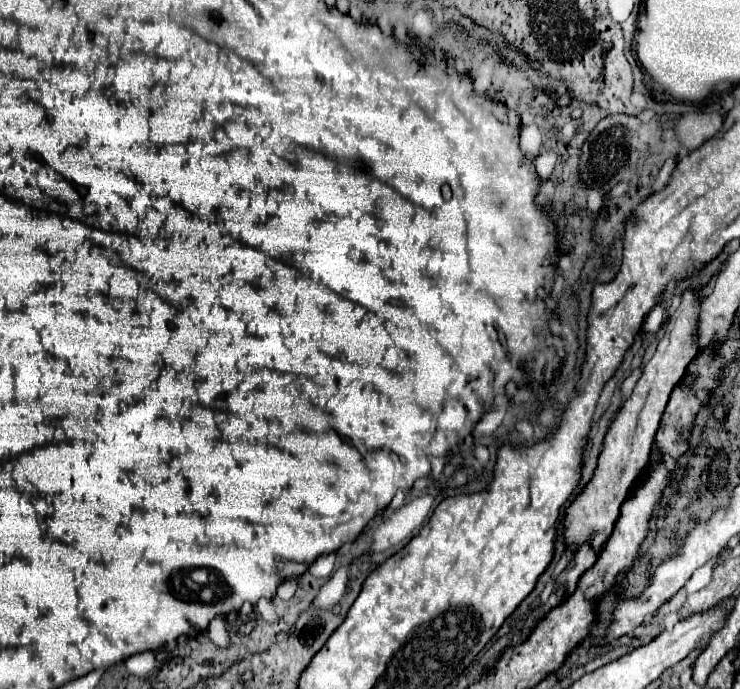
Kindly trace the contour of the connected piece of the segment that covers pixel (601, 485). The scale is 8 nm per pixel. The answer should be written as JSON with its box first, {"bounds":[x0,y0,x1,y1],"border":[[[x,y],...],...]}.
{"bounds":[561,288,703,550],"border":[[[689,288],[683,292],[679,308],[673,312],[673,316],[667,322],[665,334],[657,344],[657,350],[653,358],[643,366],[643,374],[631,394],[631,398],[623,404],[619,414],[615,416],[605,442],[603,450],[597,460],[597,468],[593,478],[585,484],[581,494],[575,496],[575,500],[565,508],[565,516],[561,520],[563,526],[563,540],[569,550],[581,548],[581,542],[587,542],[593,538],[593,546],[597,550],[607,542],[611,536],[613,524],[619,516],[619,506],[627,498],[631,486],[637,482],[637,478],[643,474],[647,462],[651,444],[655,440],[655,432],[659,428],[659,420],[665,412],[667,400],[675,384],[685,374],[685,368],[697,354],[697,330],[699,330],[699,312],[701,312],[703,296]]]}

